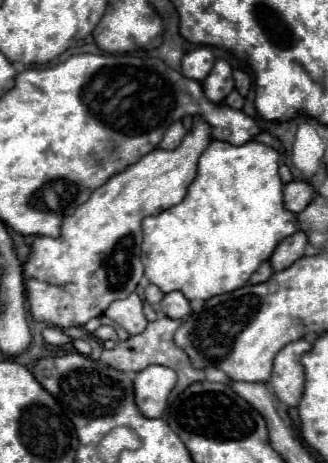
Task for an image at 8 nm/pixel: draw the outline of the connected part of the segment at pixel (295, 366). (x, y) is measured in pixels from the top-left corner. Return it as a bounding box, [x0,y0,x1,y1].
[268,340,312,408]

